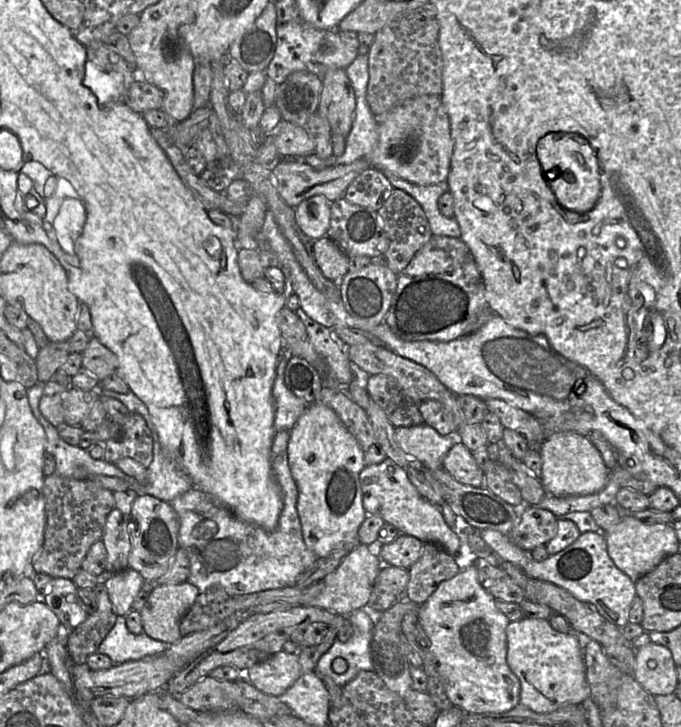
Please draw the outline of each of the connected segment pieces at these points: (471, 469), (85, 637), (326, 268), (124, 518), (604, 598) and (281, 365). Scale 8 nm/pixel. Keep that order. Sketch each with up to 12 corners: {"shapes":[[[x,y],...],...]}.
{"shapes":[[[457,440],[443,467],[459,482],[484,486],[484,470]],[[105,583],[93,591],[98,608],[72,630],[67,650],[85,664],[118,617]],[[329,236],[314,241],[324,276],[340,286],[349,257]],[[114,508],[106,518],[102,541],[106,571],[129,568],[137,522]],[[497,530],[480,535],[500,558],[594,604],[620,628],[636,585],[602,531],[581,533],[543,562]],[[282,349],[272,386],[276,431],[290,431],[308,406],[285,384]]]}

